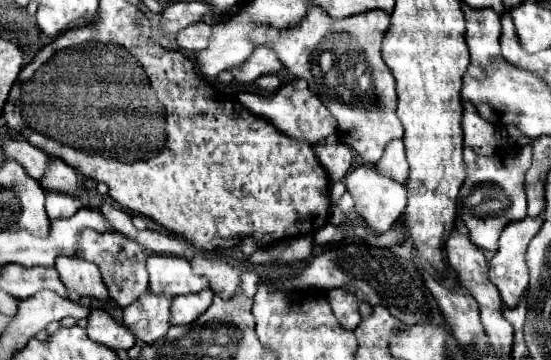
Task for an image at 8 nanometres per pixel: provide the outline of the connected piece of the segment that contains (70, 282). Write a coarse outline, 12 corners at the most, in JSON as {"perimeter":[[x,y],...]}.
{"perimeter":[[58,256],[56,270],[78,296],[108,300],[98,266]]}

